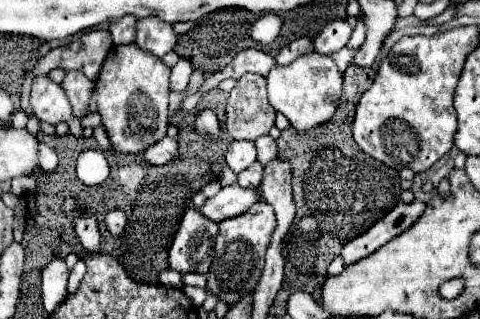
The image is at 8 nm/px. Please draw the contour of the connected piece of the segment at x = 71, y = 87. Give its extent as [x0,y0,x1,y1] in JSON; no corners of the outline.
[62,71,94,117]

